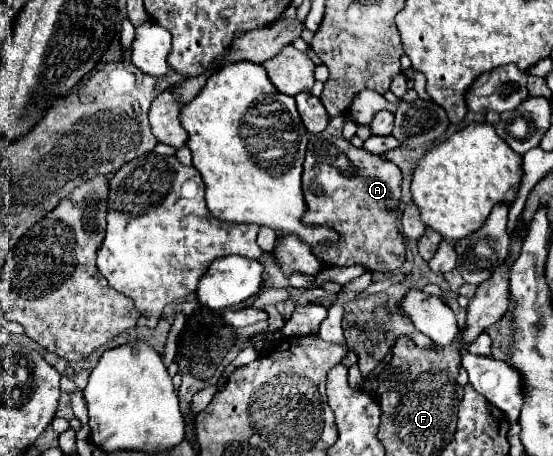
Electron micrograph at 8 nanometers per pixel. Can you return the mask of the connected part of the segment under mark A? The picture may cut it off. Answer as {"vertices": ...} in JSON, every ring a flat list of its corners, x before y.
{"vertices":[[315,136,309,142,309,152,303,162,303,194,307,200,307,214,303,220,309,224,327,224,341,234,341,242,337,246,317,248,315,256,327,266,351,266,361,262,373,272,391,272,401,268,401,264,405,262,405,242,401,230,397,228,401,182,403,174,397,164,385,160,383,156,375,156,363,148,355,148,345,138]]}

